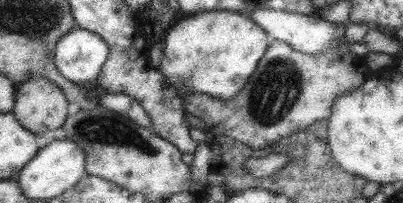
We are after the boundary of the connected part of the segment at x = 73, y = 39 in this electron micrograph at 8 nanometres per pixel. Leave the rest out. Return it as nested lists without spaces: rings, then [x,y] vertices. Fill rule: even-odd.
[[[76,28],[55,46],[55,66],[62,77],[79,86],[93,83],[108,58],[108,45],[87,29]]]

